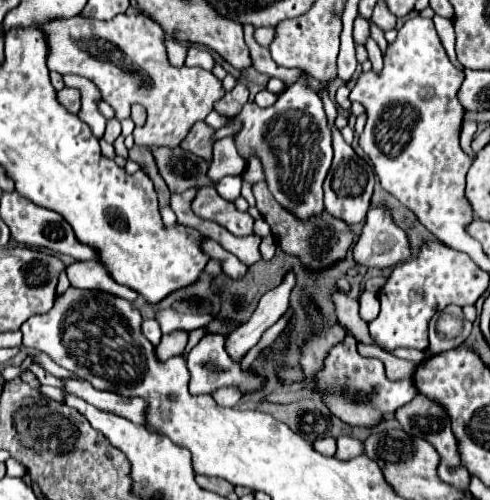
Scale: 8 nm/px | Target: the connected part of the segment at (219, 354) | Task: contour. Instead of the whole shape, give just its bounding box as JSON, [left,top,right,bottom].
[186,333,266,395]

